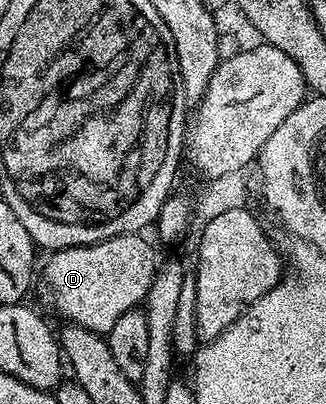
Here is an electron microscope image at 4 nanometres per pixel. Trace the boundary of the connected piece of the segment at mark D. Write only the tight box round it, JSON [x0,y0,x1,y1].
[44,234,158,334]

